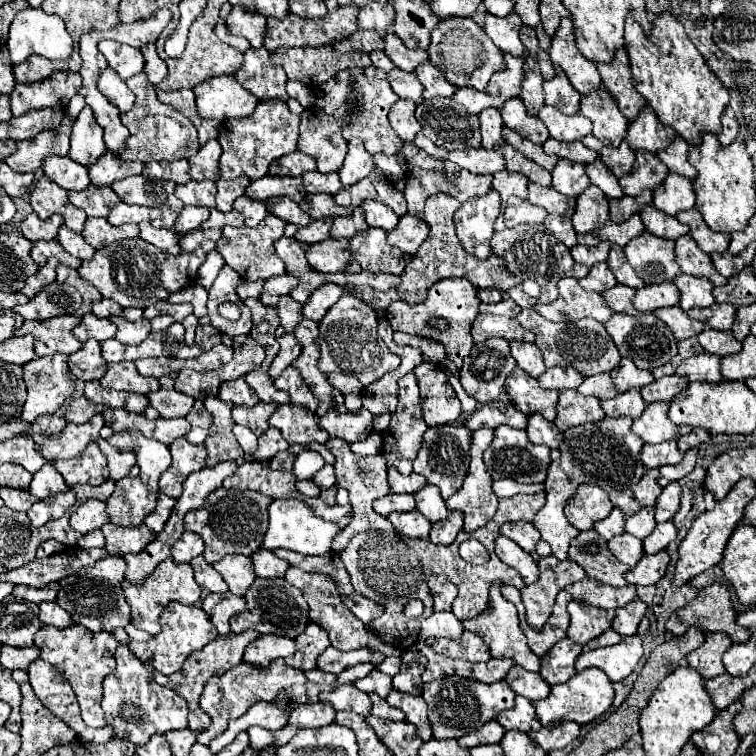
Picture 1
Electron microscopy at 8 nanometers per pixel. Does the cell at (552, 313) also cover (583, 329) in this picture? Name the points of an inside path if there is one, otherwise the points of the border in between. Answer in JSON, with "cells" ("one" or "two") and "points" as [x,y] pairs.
{"cells":"two","points":[[557,283],[560,292],[558,299],[554,300],[551,304],[536,304],[533,309],[550,322],[560,323],[563,319]]}

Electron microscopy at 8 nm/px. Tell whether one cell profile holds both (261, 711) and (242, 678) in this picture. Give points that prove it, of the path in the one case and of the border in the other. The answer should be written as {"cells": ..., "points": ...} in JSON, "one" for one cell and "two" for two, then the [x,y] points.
{"cells":"two","points":[[226,730],[231,719],[243,716],[256,702],[260,700],[273,700],[280,690],[285,690],[292,686]]}

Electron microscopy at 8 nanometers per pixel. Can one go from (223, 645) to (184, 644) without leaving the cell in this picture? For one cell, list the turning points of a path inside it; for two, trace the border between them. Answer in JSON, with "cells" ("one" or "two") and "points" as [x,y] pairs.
{"cells":"two","points":[[155,671],[165,675],[178,673],[182,670],[182,666],[186,658],[190,657],[190,654],[202,650],[204,646],[214,642],[219,635]]}

